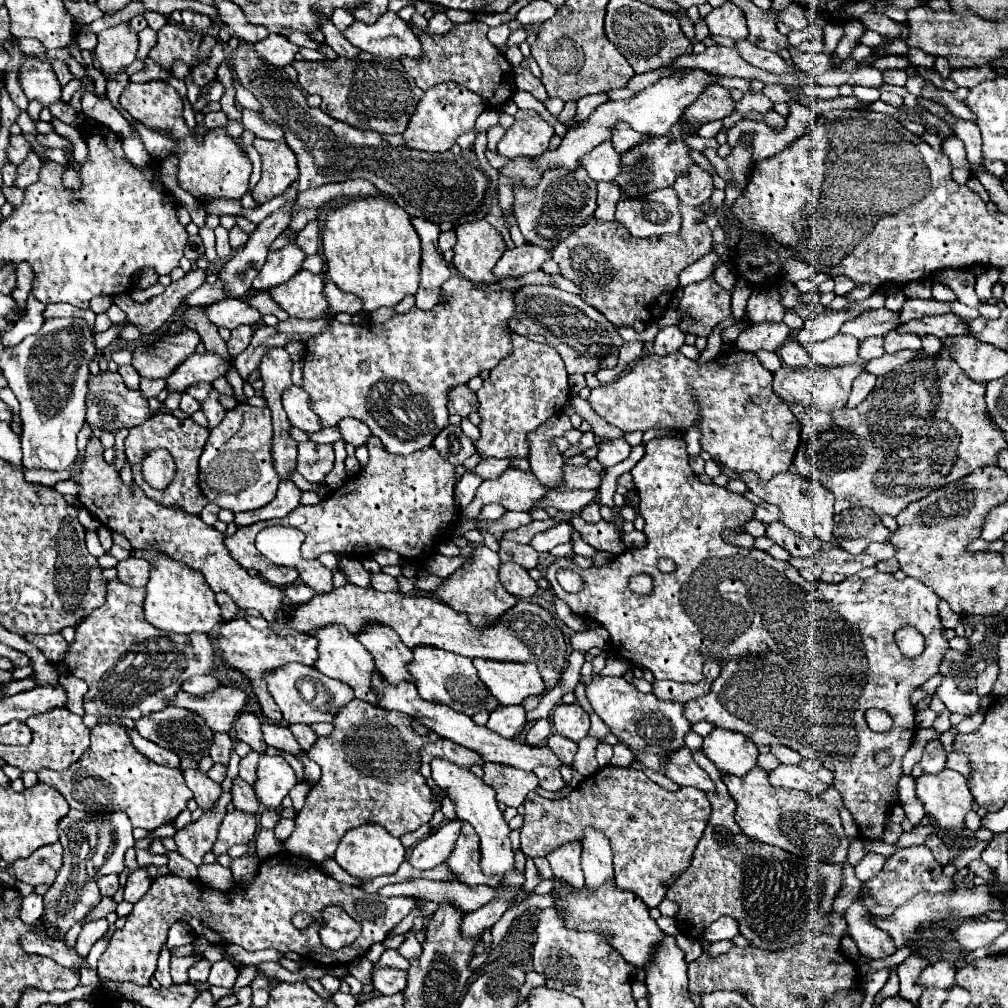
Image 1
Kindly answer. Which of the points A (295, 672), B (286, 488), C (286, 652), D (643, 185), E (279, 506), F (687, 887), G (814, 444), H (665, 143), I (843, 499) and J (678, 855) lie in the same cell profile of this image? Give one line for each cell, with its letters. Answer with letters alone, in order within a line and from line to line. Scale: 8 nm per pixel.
A
B E
C
D H
F
G I
J

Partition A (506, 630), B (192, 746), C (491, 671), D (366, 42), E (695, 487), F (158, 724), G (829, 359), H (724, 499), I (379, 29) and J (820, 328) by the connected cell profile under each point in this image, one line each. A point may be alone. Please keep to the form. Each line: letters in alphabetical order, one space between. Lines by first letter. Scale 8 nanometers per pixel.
A
B F
C
D I
E H
G
J

